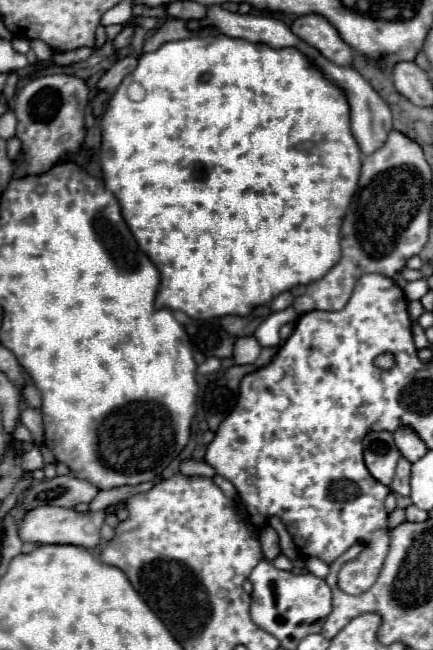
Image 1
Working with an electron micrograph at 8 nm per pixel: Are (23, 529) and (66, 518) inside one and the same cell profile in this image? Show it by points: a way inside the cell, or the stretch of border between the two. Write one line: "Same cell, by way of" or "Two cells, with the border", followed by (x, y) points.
Same cell, by way of (45, 521)

